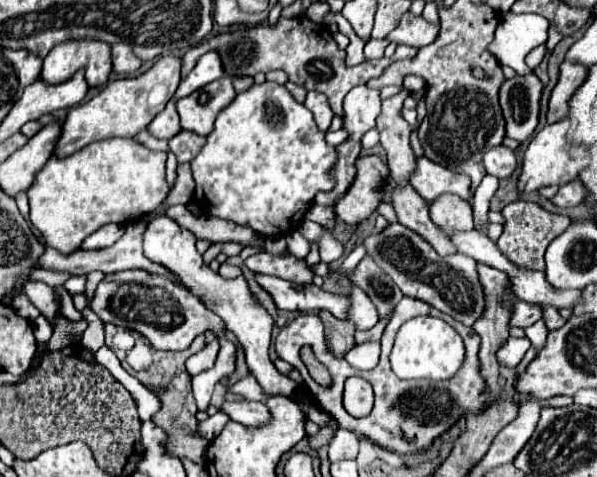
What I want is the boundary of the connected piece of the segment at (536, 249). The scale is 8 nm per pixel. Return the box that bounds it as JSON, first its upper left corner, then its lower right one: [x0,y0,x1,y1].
[497,201,569,271]

